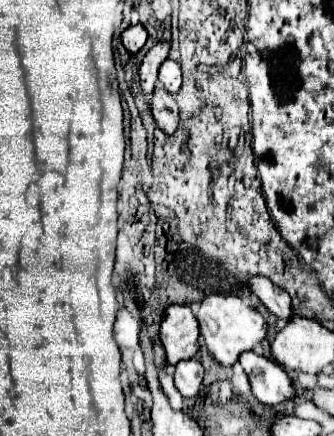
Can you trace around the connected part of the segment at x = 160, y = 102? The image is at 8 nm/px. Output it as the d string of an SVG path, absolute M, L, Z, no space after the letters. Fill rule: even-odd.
M157 87L153 91L153 97L151 97L151 113L153 113L153 119L155 119L157 127L163 133L173 135L177 131L177 125L179 125L177 103L175 103L173 95L169 95L163 87Z

